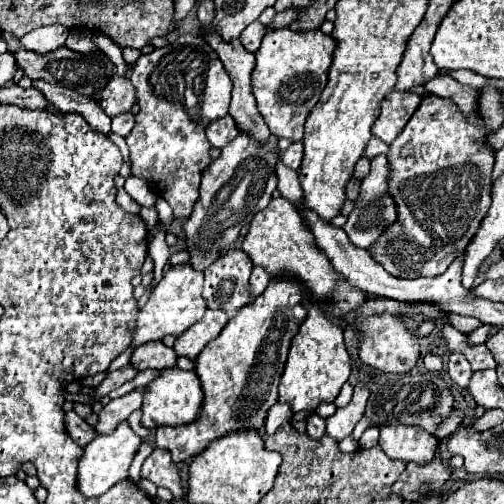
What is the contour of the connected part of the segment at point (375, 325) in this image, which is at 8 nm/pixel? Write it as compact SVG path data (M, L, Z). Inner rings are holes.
M375 315L375 317L365 317L353 321L357 329L361 331L361 341L359 341L359 357L363 363L385 371L385 373L405 373L409 371L417 359L419 359L419 339L409 333L409 329L403 325L401 317L397 315Z

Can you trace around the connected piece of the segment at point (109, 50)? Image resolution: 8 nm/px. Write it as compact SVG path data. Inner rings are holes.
M94 34L92 41L103 53L113 60L117 75L119 77L127 77L127 63L123 59L120 47L105 34Z

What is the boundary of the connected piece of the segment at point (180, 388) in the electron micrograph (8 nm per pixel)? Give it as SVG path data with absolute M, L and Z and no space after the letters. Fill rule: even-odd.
M177 367L165 369L155 381L151 381L147 385L147 395L143 399L143 417L141 417L141 425L148 429L155 429L159 425L185 425L185 423L193 423L201 409L203 409L203 399L205 395L201 395L201 383L199 377L195 375L195 371L181 371Z

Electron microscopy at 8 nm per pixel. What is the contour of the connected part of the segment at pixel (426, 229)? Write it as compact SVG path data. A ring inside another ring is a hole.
M425 95L401 135L391 143L391 151L387 153L393 163L389 191L393 199L397 199L399 217L393 227L385 229L385 235L377 239L373 249L369 249L387 271L417 271L417 277L441 275L477 233L479 223L491 205L491 173L495 153L487 147L475 145L475 139L483 141L485 133L465 121L465 115L453 99Z

